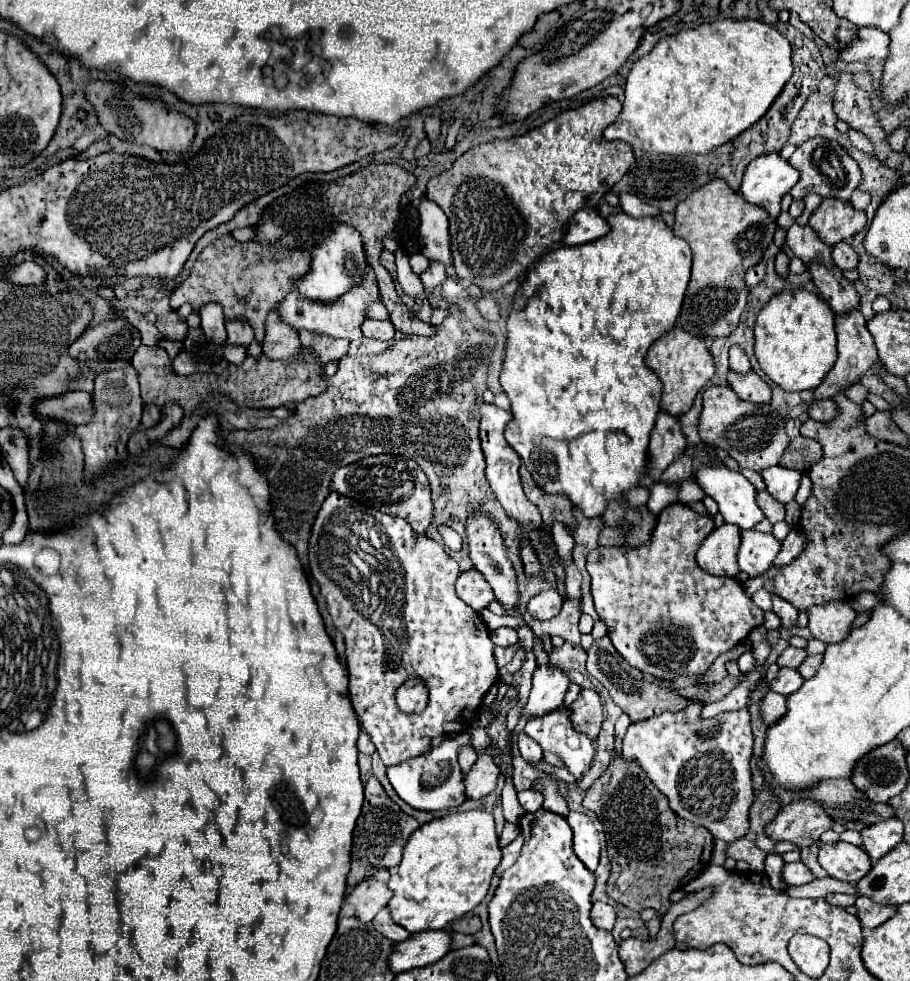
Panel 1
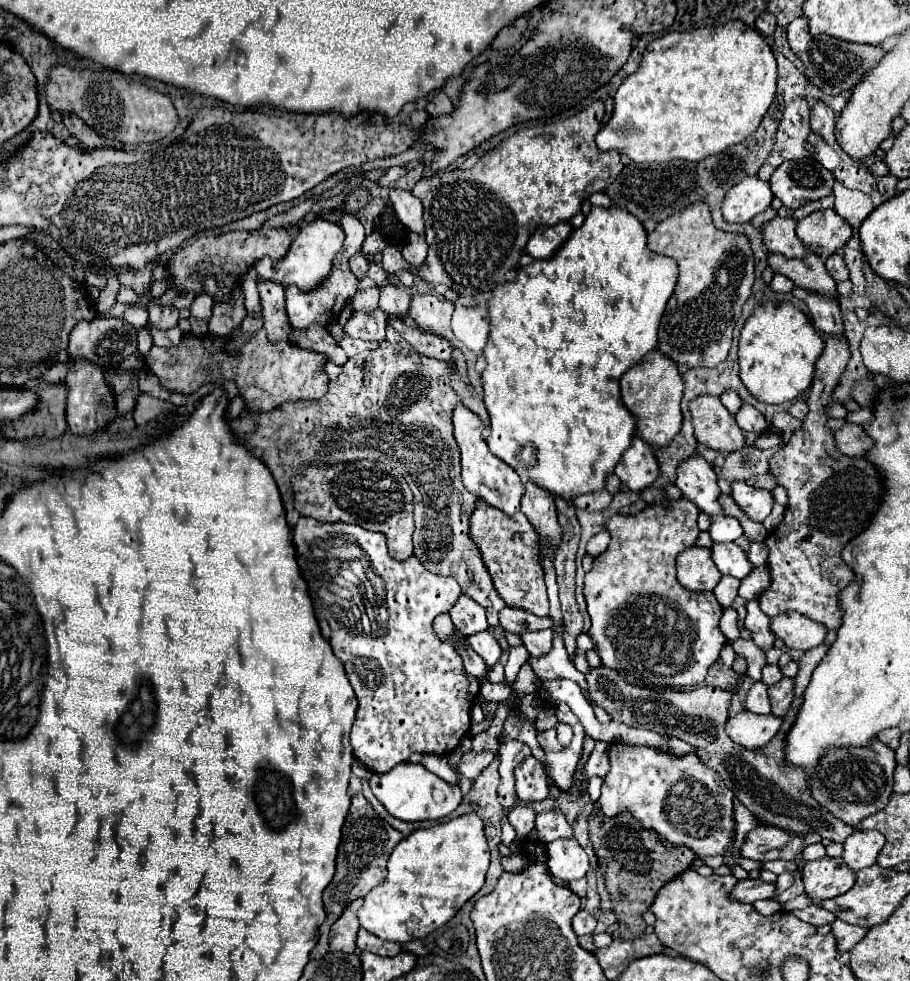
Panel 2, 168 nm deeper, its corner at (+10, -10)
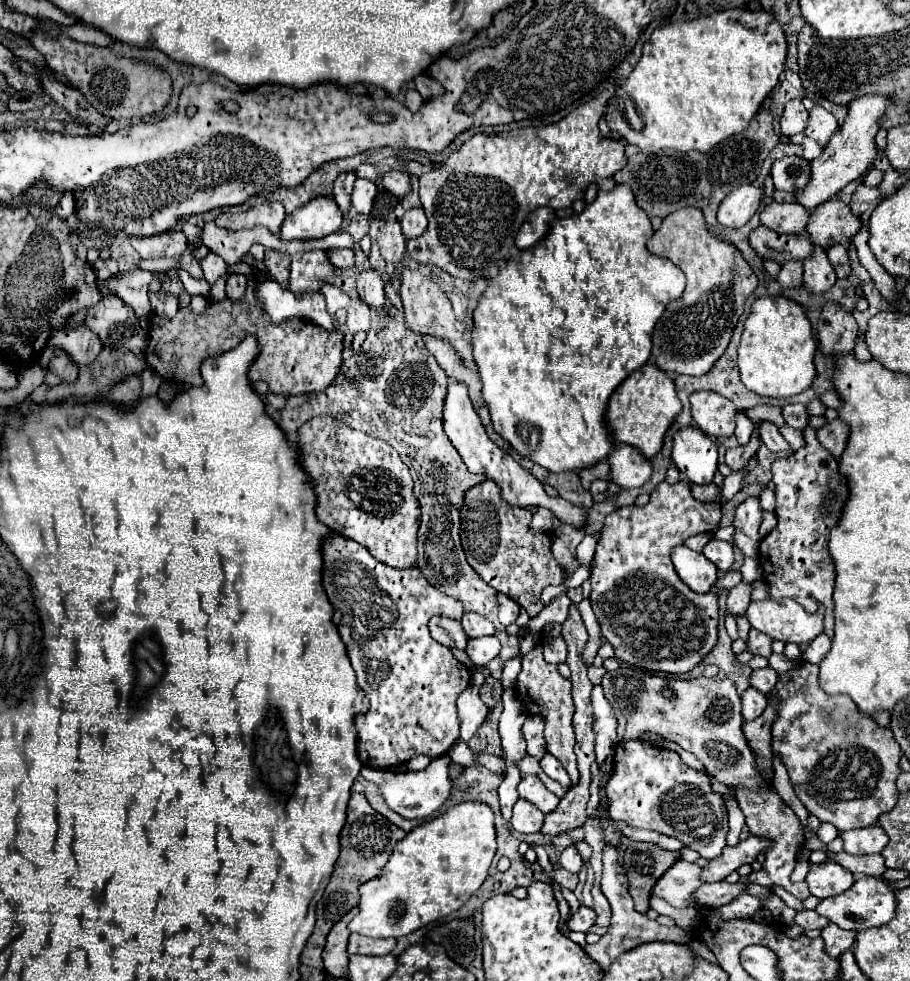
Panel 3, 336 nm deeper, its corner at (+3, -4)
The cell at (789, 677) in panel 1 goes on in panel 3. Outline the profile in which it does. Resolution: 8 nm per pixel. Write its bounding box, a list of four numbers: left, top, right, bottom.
[740,688,768,720]

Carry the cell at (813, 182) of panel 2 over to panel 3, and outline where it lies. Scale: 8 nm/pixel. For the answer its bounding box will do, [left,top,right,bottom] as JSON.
[770,156,810,194]

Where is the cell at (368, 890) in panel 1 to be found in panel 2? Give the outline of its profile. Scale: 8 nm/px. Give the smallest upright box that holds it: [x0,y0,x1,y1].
[331,898,363,952]

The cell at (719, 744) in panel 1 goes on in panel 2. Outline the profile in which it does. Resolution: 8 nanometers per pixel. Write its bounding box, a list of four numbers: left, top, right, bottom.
[599,742,735,856]

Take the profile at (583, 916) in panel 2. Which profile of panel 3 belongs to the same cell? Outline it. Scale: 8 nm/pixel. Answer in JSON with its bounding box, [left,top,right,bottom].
[568,906,596,932]

